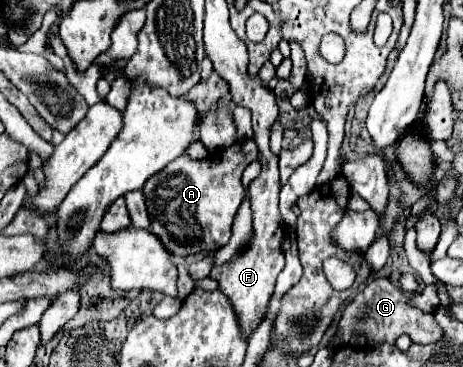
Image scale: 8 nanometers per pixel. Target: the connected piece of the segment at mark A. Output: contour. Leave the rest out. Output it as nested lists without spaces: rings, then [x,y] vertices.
[[[247,139],[242,143],[234,143],[230,148],[208,156],[208,160],[192,160],[188,154],[176,158],[170,162],[162,172],[146,180],[146,186],[142,188],[144,198],[146,198],[146,208],[150,216],[150,232],[156,234],[176,256],[188,256],[196,252],[208,252],[214,248],[224,246],[230,240],[230,228],[232,220],[242,204],[242,172],[244,168],[252,162],[258,160],[258,146],[252,139]]]

